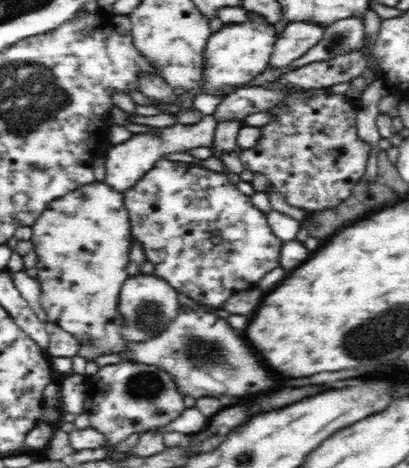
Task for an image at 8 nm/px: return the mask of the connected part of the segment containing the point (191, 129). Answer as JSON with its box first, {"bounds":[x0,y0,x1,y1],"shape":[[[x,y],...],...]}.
{"bounds":[104,115,218,192],"shape":[[[204,115],[200,122],[194,125],[176,124],[170,128],[152,128],[146,134],[133,134],[133,136],[124,143],[111,145],[105,150],[106,158],[106,178],[104,183],[110,185],[110,188],[117,189],[118,192],[124,192],[132,188],[146,172],[154,168],[156,162],[163,159],[164,154],[171,152],[187,152],[188,149],[196,147],[211,147],[215,136],[215,129],[218,120],[212,115]]]}

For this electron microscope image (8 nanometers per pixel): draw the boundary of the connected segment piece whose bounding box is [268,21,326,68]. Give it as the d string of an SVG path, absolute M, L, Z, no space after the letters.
M287 21L284 30L274 43L268 67L282 68L304 56L312 46L316 46L322 40L325 27L312 22L302 21L296 24Z

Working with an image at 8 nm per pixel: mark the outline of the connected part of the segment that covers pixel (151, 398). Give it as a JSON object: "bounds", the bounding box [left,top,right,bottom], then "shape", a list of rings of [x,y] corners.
{"bounds":[85,360,184,448],"shape":[[[126,360],[116,364],[109,364],[98,369],[97,374],[86,379],[88,396],[85,398],[88,416],[92,416],[90,426],[106,436],[105,446],[112,448],[124,442],[134,432],[146,432],[166,426],[168,422],[176,420],[184,412],[182,396],[176,390],[176,382],[160,365],[145,364],[142,361]]]}

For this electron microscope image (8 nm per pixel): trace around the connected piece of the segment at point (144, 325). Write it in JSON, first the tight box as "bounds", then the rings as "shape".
{"bounds":[118,274,178,342],"shape":[[[150,274],[129,276],[121,286],[118,311],[122,313],[120,333],[128,341],[142,342],[160,334],[178,314],[178,293],[168,281]]]}

